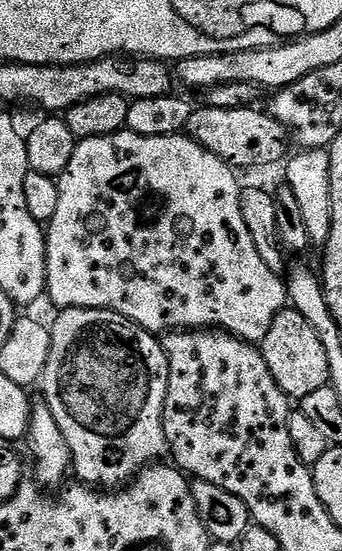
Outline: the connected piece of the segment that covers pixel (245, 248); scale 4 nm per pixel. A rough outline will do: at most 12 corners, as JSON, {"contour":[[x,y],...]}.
{"contour":[[187,135],[77,140],[46,297],[260,343],[286,308]]}

